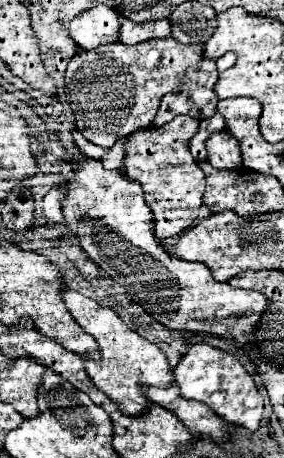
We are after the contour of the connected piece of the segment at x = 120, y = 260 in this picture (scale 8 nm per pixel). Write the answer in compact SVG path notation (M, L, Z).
M79 152L79 160L75 162L73 170L73 180L61 184L59 188L65 190L63 218L71 226L71 230L83 226L83 250L87 252L87 256L101 268L105 268L117 284L131 292L133 300L141 302L145 312L149 312L157 322L165 324L167 328L189 332L213 332L217 336L233 338L243 350L251 350L251 334L259 322L259 316L267 308L267 298L255 290L237 290L231 288L227 282L217 282L211 276L209 268L201 262L183 262L171 258L155 242L153 214L145 204L141 186L135 180L127 180L127 176L121 170L107 170L101 160L87 158L83 152Z

